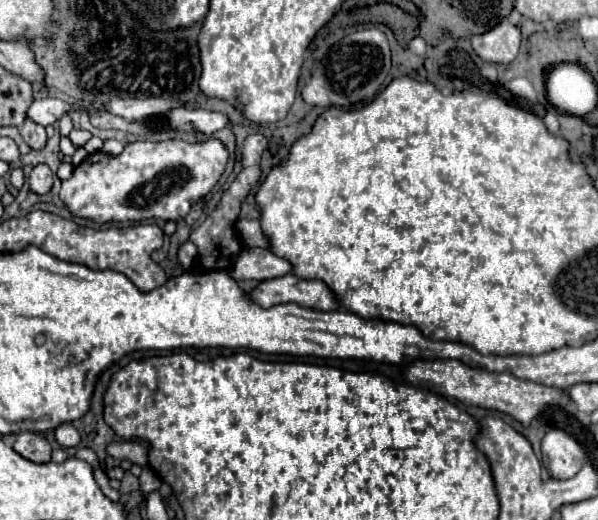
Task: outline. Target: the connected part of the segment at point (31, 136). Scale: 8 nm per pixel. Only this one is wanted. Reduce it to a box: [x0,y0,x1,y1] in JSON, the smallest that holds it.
[21,118,47,150]

